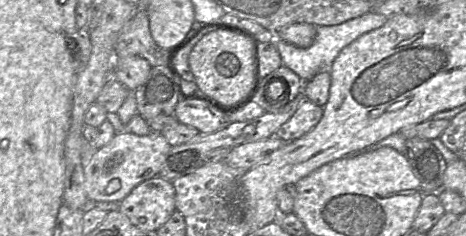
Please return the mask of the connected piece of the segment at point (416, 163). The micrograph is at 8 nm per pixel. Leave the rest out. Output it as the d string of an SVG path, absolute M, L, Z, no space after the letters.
M407 139L403 154L420 183L424 194L438 194L443 188L447 163L430 140Z

